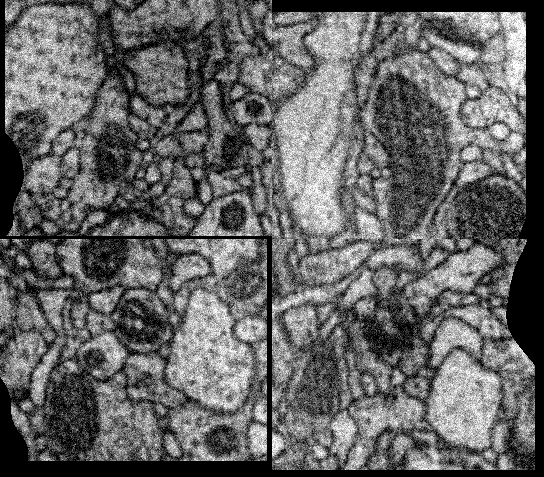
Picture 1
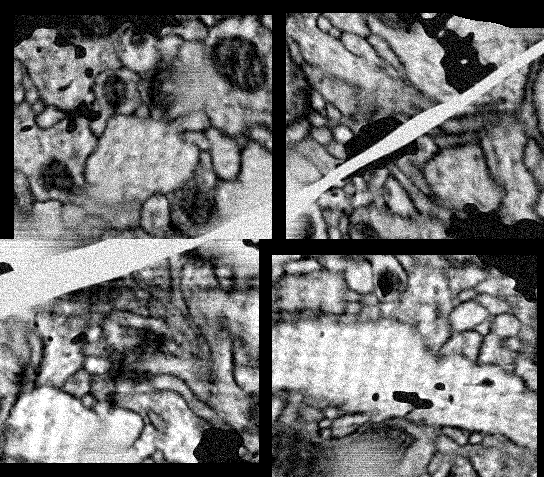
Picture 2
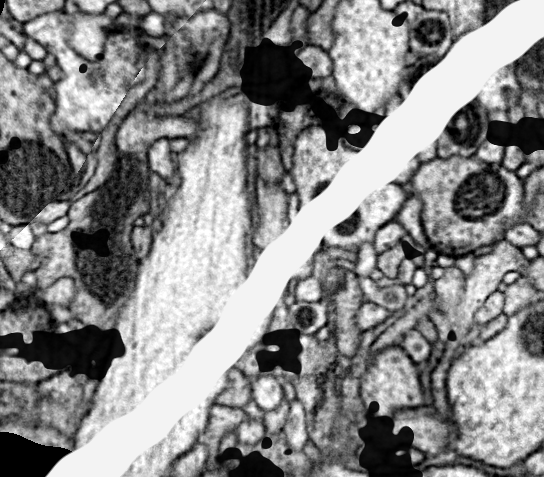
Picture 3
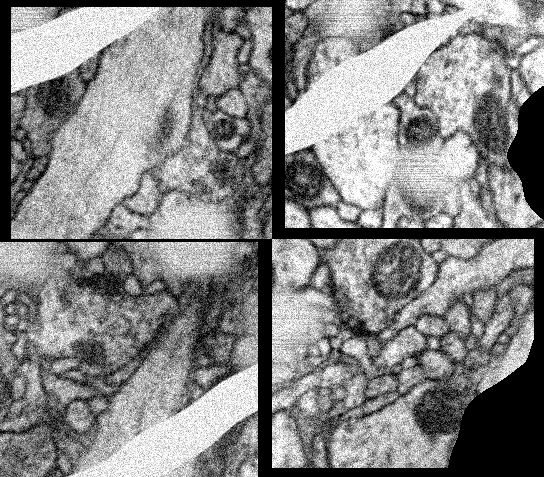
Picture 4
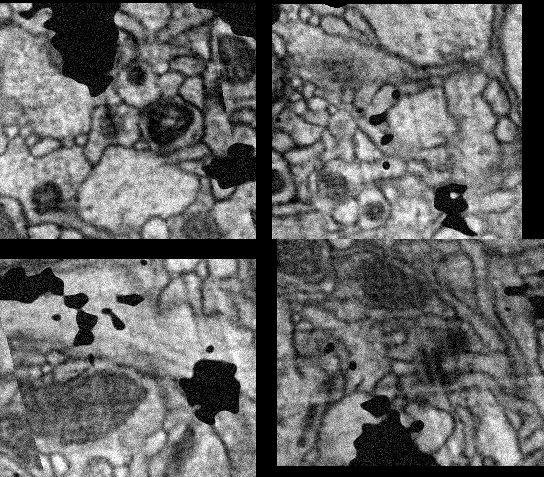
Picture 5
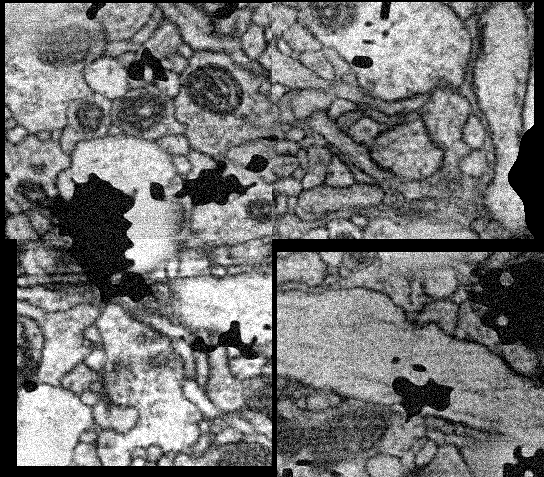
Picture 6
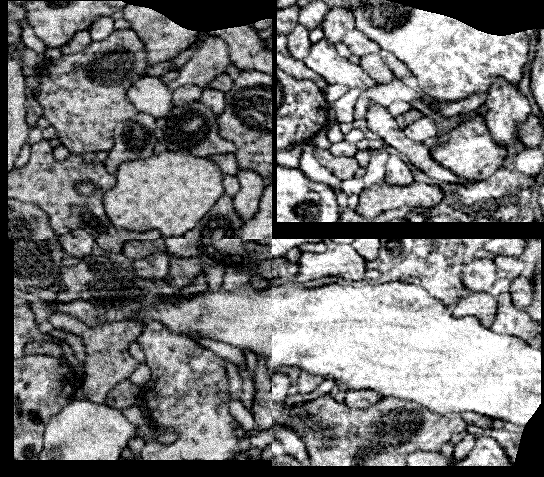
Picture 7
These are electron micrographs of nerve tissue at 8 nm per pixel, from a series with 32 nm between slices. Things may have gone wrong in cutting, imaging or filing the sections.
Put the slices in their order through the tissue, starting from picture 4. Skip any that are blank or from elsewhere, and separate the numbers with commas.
4, 7, 6, 3, 2, 5, 1

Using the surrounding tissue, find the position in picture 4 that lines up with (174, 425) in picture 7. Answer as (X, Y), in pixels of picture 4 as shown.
(75, 303)

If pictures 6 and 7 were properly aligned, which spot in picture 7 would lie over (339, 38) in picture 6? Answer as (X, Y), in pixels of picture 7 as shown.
(397, 39)

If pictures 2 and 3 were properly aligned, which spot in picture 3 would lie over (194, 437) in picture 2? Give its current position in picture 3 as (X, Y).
(85, 119)

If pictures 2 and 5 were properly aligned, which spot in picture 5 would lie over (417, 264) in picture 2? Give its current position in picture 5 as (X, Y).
(400, 191)

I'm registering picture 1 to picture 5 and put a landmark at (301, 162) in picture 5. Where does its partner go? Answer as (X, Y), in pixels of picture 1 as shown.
(210, 185)

